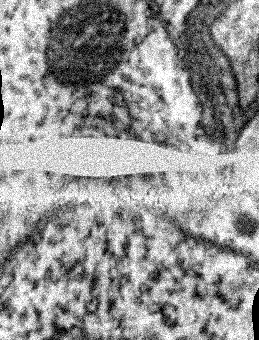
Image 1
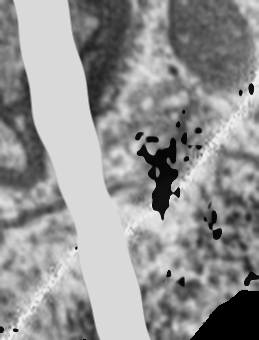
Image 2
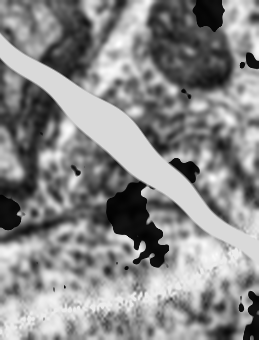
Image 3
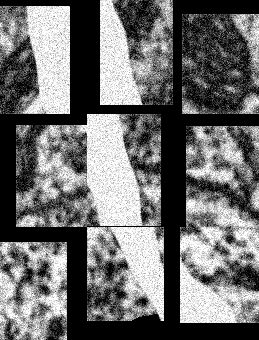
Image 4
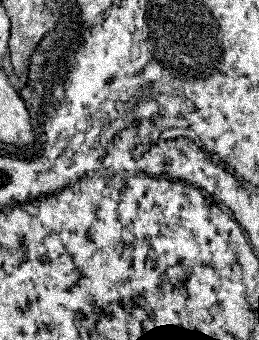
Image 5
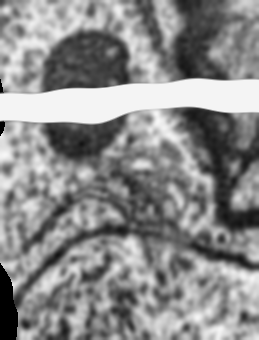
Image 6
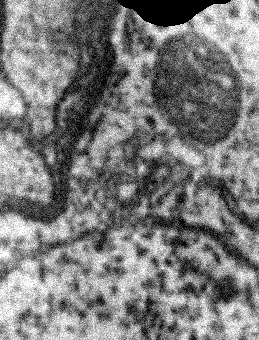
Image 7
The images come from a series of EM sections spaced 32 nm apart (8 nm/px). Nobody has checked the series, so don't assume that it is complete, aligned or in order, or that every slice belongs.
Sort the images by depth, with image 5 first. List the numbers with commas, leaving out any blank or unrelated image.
5, 1, 3, 6, 2, 7, 4

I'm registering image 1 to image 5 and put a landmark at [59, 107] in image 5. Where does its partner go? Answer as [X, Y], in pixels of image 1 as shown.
[206, 132]

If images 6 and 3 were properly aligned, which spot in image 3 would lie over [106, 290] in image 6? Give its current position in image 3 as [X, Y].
[151, 274]

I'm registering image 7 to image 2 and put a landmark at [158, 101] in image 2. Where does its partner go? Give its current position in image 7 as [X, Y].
[127, 151]

